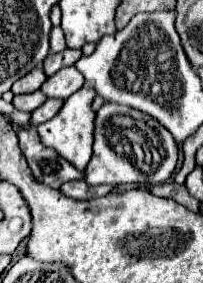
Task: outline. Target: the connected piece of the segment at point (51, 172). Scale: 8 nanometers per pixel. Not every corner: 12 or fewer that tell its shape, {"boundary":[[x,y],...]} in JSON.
{"boundary":[[34,125],[20,129],[20,149],[40,183],[60,189],[84,179],[54,149],[38,141]]}

